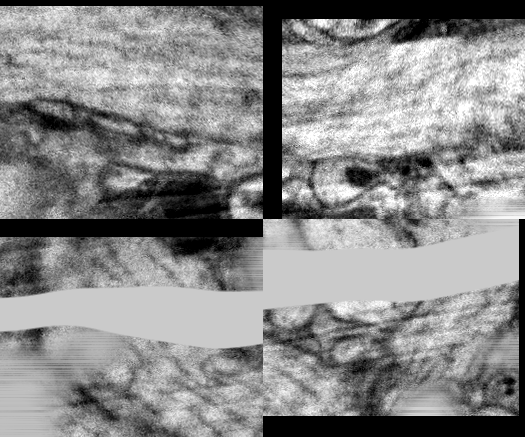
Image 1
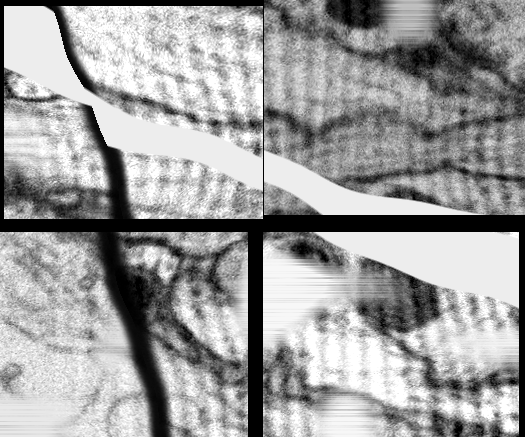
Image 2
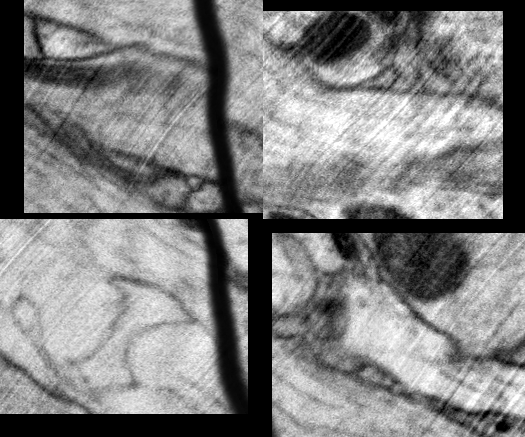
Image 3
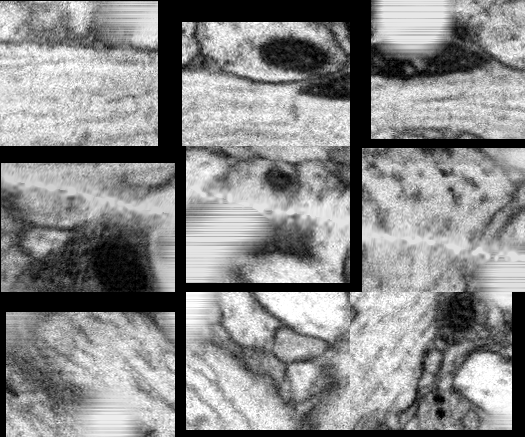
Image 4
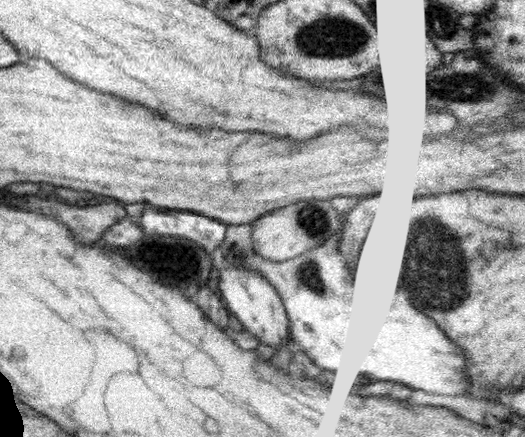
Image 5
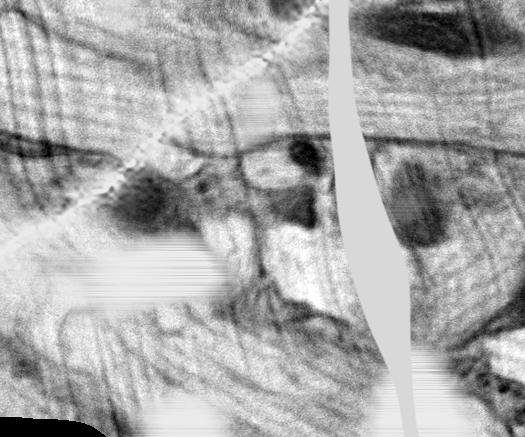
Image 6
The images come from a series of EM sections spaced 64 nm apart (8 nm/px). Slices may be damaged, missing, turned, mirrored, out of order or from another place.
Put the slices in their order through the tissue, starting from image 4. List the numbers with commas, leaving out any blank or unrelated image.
4, 1, 6, 5, 2, 3

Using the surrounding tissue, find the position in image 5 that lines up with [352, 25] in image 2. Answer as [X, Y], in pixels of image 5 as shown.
[321, 55]

